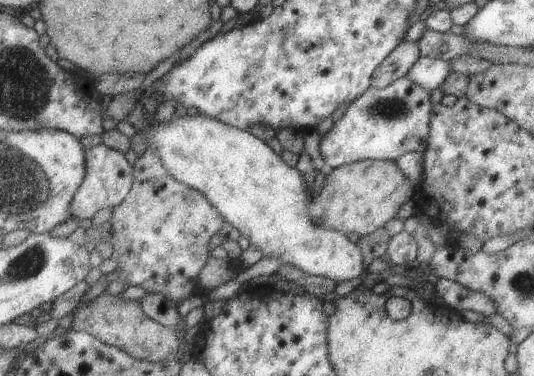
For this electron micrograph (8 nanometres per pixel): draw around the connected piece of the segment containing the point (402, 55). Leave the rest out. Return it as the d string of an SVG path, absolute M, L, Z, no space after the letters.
M401 40L371 74L371 88L382 88L402 78L418 58L416 42Z

